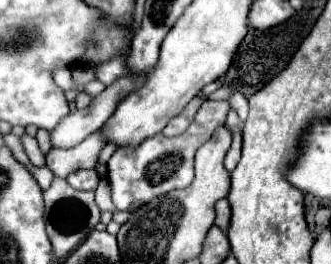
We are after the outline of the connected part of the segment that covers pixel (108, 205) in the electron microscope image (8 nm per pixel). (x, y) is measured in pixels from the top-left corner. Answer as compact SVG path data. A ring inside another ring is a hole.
M101 178L99 188L95 190L95 202L101 208L101 212L107 210L107 212L114 213L117 210L113 202L111 202L111 186L109 186L107 178Z

